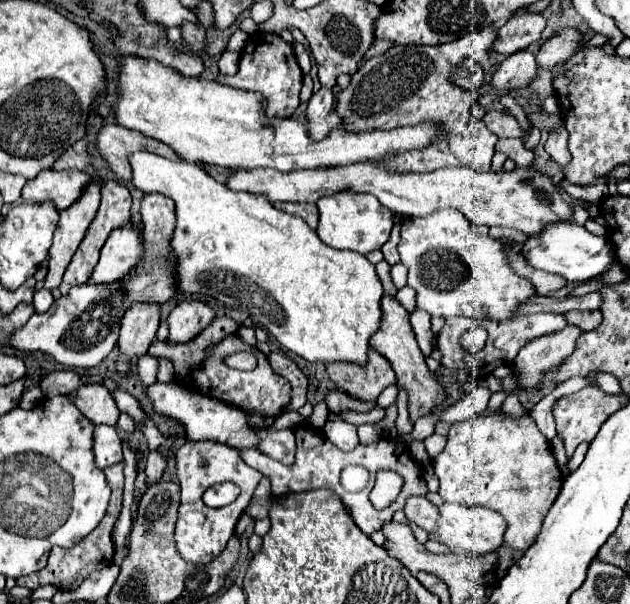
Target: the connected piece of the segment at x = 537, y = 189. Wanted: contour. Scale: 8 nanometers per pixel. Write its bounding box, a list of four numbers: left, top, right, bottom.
[227,163,571,233]

